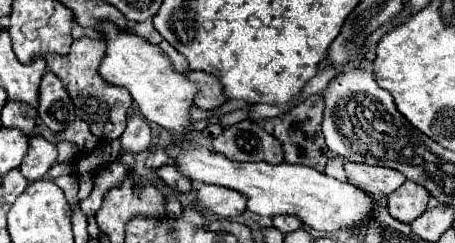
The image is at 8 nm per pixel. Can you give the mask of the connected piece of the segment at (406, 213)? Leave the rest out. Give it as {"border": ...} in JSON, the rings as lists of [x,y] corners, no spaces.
{"border":[[[406,181],[392,195],[388,195],[388,211],[402,223],[412,223],[426,211],[428,191],[414,181]]]}

